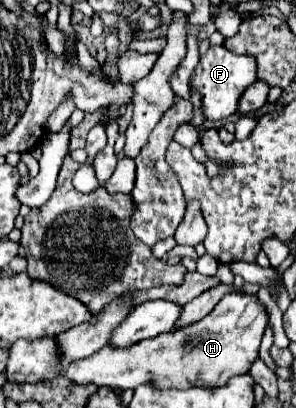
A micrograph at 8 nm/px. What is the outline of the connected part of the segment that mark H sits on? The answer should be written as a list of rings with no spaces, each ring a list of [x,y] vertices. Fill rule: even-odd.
[[[229,292],[219,300],[211,314],[201,318],[199,322],[183,328],[173,328],[165,334],[141,340],[127,348],[113,350],[111,346],[103,346],[89,360],[85,358],[71,362],[65,370],[65,376],[73,384],[95,384],[113,390],[135,390],[141,384],[153,384],[157,390],[167,390],[169,386],[217,388],[223,386],[229,378],[249,372],[251,364],[257,358],[267,322],[267,310],[257,302],[255,296]]]

